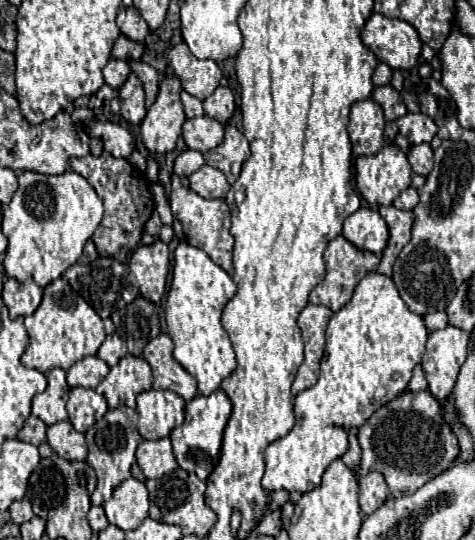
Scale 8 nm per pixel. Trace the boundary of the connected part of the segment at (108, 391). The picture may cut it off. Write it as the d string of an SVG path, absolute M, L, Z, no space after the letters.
M127 354L125 358L119 360L117 366L109 370L109 374L95 390L107 398L109 408L117 406L135 408L137 394L151 390L151 384L153 384L151 366L143 358Z

